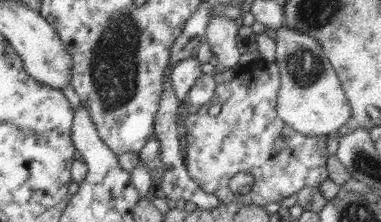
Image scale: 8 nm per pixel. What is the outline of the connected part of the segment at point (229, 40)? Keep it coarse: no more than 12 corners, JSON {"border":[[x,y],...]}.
{"border":[[228,17],[209,20],[206,39],[226,69],[241,57],[239,24]]}

